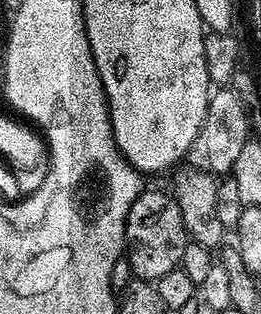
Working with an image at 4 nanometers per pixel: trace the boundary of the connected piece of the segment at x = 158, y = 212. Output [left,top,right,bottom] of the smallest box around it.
[125,188,190,283]

